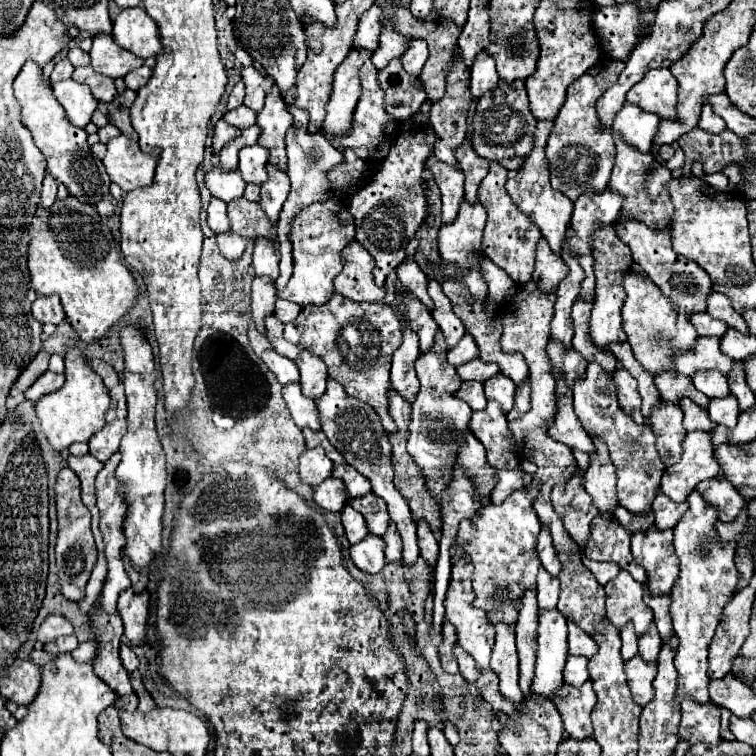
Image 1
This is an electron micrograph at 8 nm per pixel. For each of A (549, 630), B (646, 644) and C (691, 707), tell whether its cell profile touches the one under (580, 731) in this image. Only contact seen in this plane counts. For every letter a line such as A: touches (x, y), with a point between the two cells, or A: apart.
A: touches (555, 690)
B: apart
C: apart

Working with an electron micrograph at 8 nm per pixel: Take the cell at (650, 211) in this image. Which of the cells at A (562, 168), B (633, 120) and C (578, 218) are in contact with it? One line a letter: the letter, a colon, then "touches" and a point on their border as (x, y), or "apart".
A: touches (614, 157)
B: touches (629, 143)
C: touches (620, 195)

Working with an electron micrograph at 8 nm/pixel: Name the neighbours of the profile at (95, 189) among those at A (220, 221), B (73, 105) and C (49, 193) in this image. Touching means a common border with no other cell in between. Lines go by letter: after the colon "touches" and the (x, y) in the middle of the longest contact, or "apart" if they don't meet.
A: apart
B: touches (64, 109)
C: touches (52, 175)

